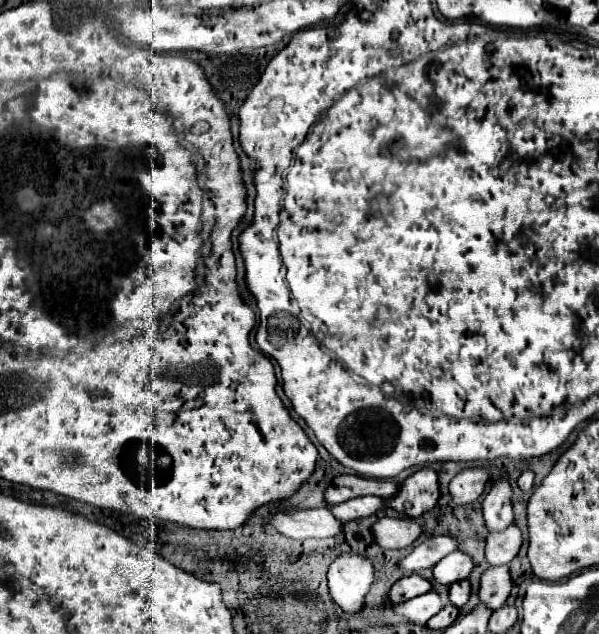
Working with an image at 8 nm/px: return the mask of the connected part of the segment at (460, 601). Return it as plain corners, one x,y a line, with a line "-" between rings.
468,579
456,581
450,585
450,601
456,607
462,607
464,603
468,603
468,599
470,599
470,581

